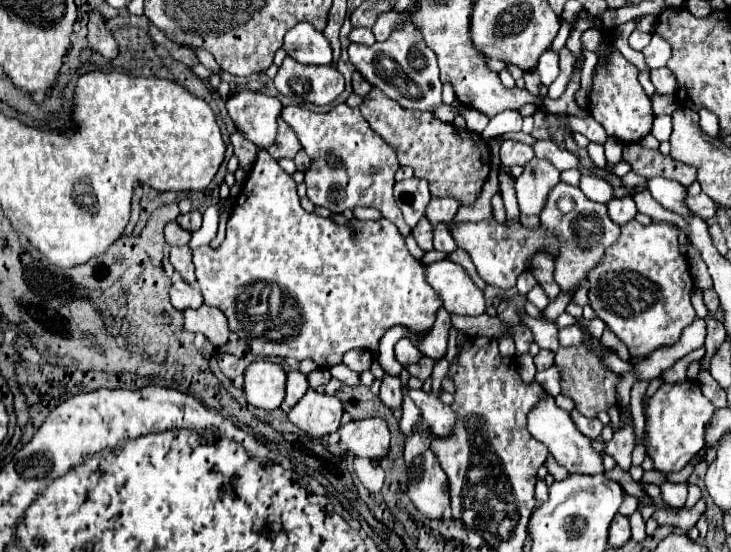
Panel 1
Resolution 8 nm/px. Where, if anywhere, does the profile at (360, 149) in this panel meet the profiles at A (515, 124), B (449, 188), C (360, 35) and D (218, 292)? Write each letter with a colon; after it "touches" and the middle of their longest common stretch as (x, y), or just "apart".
A: apart
B: touches (379, 136)
C: apart
D: touches (395, 225)

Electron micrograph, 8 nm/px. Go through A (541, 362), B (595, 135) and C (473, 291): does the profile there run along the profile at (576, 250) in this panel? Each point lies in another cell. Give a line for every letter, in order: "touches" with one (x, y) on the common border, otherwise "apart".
A: apart
B: apart
C: apart

